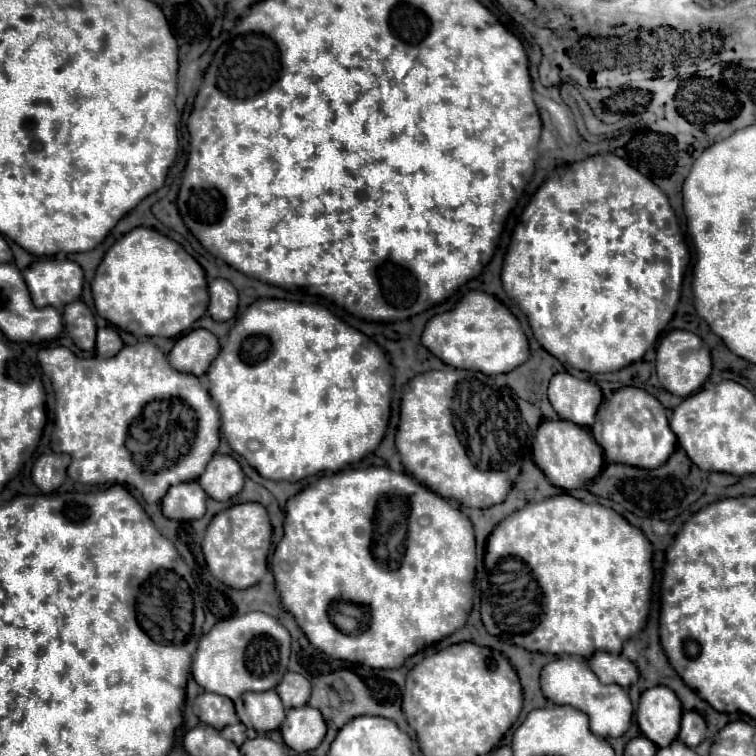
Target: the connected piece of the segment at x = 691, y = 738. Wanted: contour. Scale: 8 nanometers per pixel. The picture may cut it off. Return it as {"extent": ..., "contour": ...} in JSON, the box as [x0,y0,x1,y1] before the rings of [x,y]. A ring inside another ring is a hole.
{"extent":[679,710,707,748],"contour":[[[687,710],[683,714],[683,726],[681,726],[681,732],[679,732],[679,740],[689,748],[697,748],[703,742],[705,732],[707,732],[705,720],[697,712]]]}

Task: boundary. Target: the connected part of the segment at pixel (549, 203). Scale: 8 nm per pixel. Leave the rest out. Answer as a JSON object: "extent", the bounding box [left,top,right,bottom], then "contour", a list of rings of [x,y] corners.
{"extent":[501,154,689,374],"contour":[[[597,154],[597,156],[591,156],[583,162],[573,162],[573,164],[559,168],[535,192],[535,196],[531,198],[531,202],[523,210],[521,220],[513,232],[511,246],[509,246],[509,250],[505,254],[505,262],[503,262],[501,282],[503,282],[503,290],[507,292],[507,296],[511,300],[515,300],[517,306],[521,308],[521,312],[527,316],[529,326],[531,326],[537,342],[549,354],[553,354],[559,362],[567,362],[569,366],[573,366],[577,370],[591,372],[591,374],[617,372],[625,366],[641,360],[645,356],[645,352],[649,348],[653,348],[659,334],[671,322],[679,302],[681,284],[688,264],[685,258],[689,258],[689,252],[685,242],[683,242],[683,234],[679,230],[677,216],[671,210],[671,204],[669,204],[665,192],[659,186],[655,186],[647,176],[643,176],[639,170],[629,166],[623,158],[619,158],[615,154]]]}

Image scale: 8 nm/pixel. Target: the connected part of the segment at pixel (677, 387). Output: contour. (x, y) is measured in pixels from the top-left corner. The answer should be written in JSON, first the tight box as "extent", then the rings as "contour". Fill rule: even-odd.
{"extent":[657,330,711,396],"contour":[[[671,330],[657,344],[657,376],[665,390],[675,396],[691,396],[697,392],[711,374],[711,354],[707,344],[693,332]]]}

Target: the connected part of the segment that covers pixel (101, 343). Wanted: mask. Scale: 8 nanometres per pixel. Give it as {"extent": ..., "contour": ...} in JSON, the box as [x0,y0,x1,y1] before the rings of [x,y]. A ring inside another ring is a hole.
{"extent":[95,326,123,358],"contour":[[[105,326],[97,332],[97,346],[95,346],[95,354],[99,358],[111,358],[115,356],[119,350],[123,348],[123,340],[119,338],[117,330],[113,326]]]}

